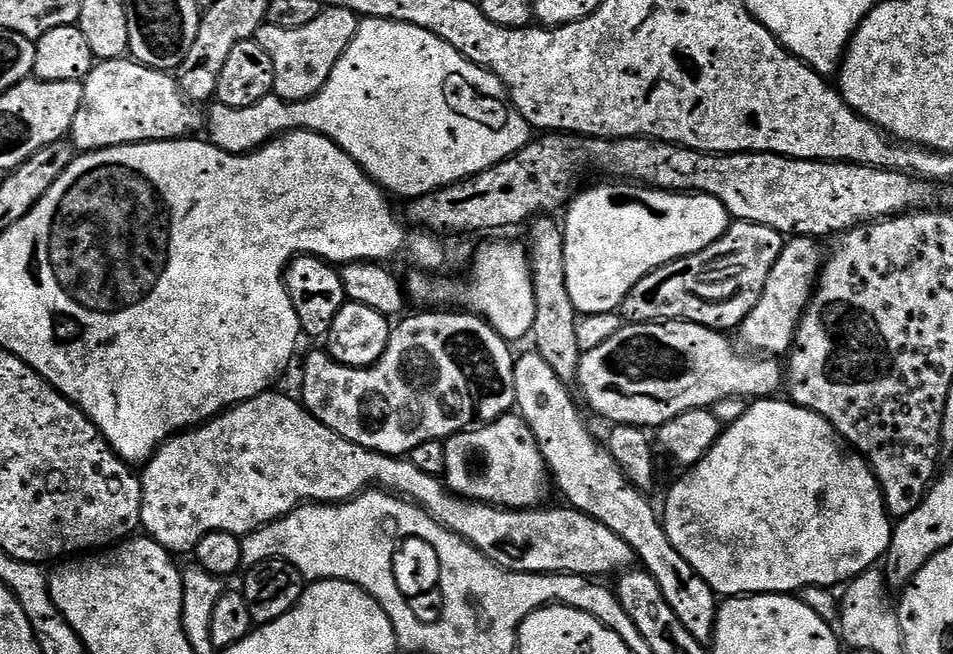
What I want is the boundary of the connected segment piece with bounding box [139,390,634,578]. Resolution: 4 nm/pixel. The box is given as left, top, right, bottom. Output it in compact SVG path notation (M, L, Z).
M266 391L261 396L235 404L197 427L177 432L143 465L139 473L142 490L140 528L167 552L191 553L200 539L211 532L229 532L243 538L249 532L257 532L262 526L282 519L301 504L343 504L345 500L353 500L375 486L420 505L443 528L473 544L482 555L490 558L490 562L508 572L608 578L604 576L611 572L620 574L633 567L632 547L618 538L610 526L602 526L602 522L579 512L577 508L497 508L494 504L455 496L441 477L422 474L411 459L384 456L381 452L371 452L342 438L342 434L330 430L330 426L318 422L318 418L314 418L299 399L291 400L276 391Z

